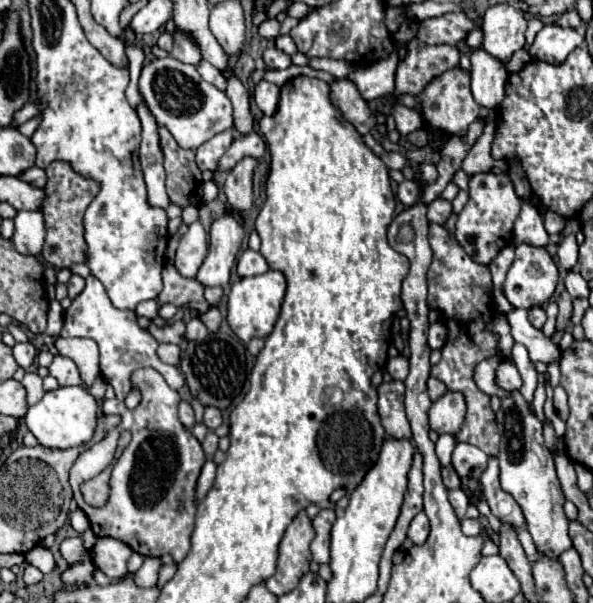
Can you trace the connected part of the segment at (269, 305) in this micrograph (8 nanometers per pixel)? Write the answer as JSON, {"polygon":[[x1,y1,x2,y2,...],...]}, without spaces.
{"polygon":[[268,270,260,276,242,278,232,284,228,294,228,324,232,332,246,344,252,338,266,338,278,320,278,310,286,292,286,278,280,270]]}

